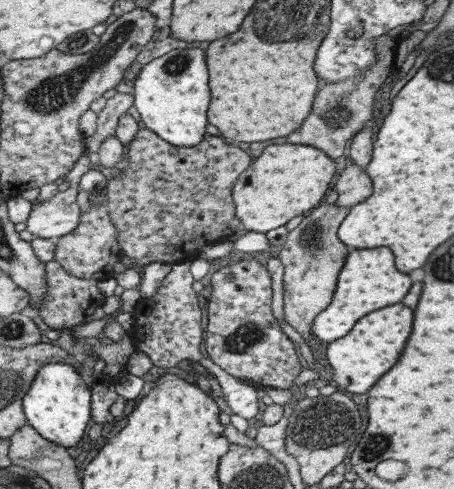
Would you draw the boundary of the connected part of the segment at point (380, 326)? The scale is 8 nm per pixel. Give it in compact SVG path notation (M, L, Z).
M394 304L382 310L370 312L360 322L356 322L354 330L345 337L328 343L326 358L334 369L334 376L329 376L333 383L337 383L339 390L345 393L364 394L368 392L380 378L386 374L398 360L404 344L412 332L412 310Z

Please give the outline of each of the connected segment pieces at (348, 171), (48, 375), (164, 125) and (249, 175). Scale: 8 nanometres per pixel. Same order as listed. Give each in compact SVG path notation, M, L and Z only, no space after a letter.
M355 164L346 167L338 177L336 190L338 192L338 206L351 208L358 202L364 202L372 194L372 182Z
M47 362L38 370L29 391L23 396L22 408L27 424L47 441L70 448L84 437L91 419L91 389L71 364Z
M175 48L145 64L135 80L132 95L142 124L162 140L174 146L191 147L205 137L210 88L206 58L200 48Z
M272 144L233 186L236 216L247 231L266 233L318 206L324 198L336 164L322 150L302 144Z

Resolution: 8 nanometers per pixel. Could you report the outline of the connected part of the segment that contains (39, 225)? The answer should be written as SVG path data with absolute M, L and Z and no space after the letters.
M86 155L80 156L74 168L65 176L70 183L66 191L60 191L52 198L36 203L31 207L26 219L27 230L33 238L58 240L72 232L80 222L80 207L76 203L78 186L82 174L90 170L90 159Z

